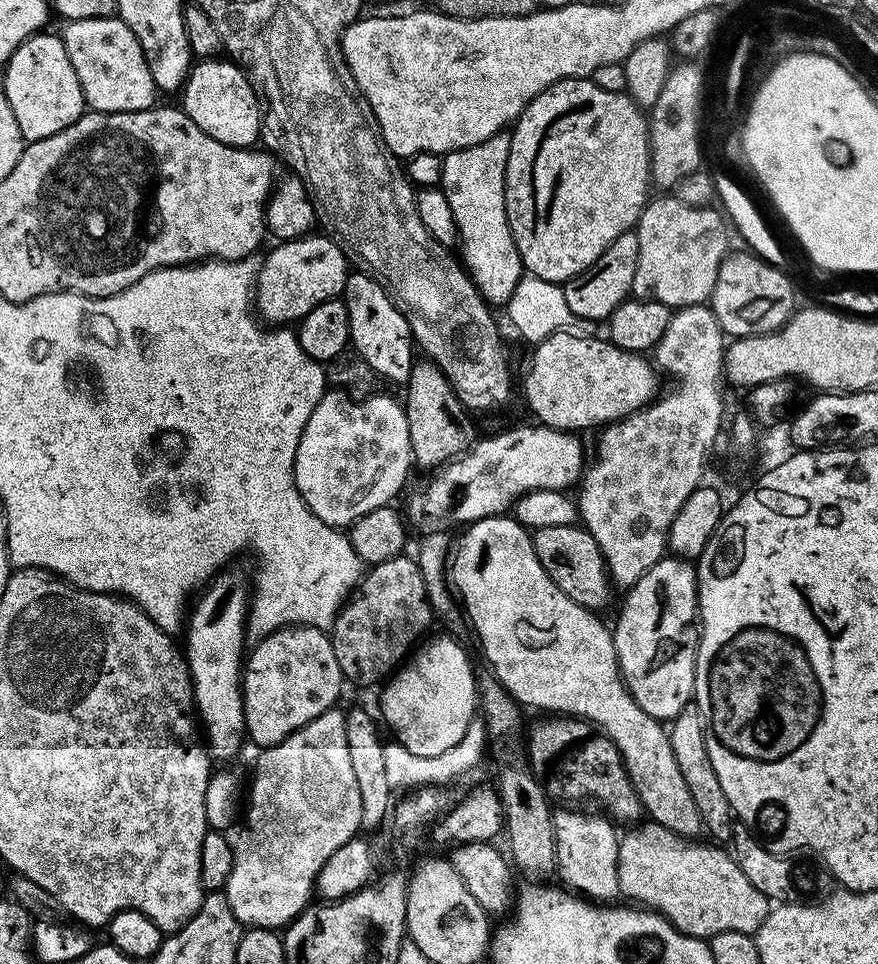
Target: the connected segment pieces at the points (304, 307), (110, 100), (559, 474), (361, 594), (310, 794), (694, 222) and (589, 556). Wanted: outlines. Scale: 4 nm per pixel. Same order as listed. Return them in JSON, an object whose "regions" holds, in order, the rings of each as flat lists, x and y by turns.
{"regions":[[[305,234,298,240,285,240,258,264,254,308,261,321,272,326,288,326,303,320,314,306,337,299,350,275,350,263,342,249,324,234]],[[119,15,99,16,85,20,73,20,63,25,62,39,66,46,66,54,70,54,70,66,74,66,74,74,78,74,78,82,82,86,84,103,94,112,137,112,153,107,157,103,156,88,158,82,150,74,150,66,144,57,142,46,134,34,134,30]],[[535,426,536,428,508,428,505,432,496,432,493,436,488,436,477,439,472,447,467,452,456,457,455,460,448,461,447,464,435,469,431,473,432,476,424,484,424,489,421,492,416,492,408,500,408,516,406,512,406,520,409,525,412,524,416,528,424,528,423,530,440,530,443,529,443,524,460,524,459,526,467,526,473,524,475,520,481,520,487,516,499,516,507,513,513,507,515,501,519,500,521,496,527,496,530,492,537,492,538,490,554,490,555,492,564,492,568,487,575,485,581,479,582,473,586,467,586,460,584,461,584,448,580,445,579,435,573,434,568,430,561,430,558,428,549,428,547,426]],[[408,554,373,564,340,609,330,629,330,639,343,679,358,686,384,682,397,671,400,659,432,624,434,609,420,573,420,565]],[[336,706,329,708,321,716,299,728,297,732,290,733,282,742,265,748,259,753,260,757,256,760,256,769,252,772,252,789,248,792,248,813,244,816,244,829,241,830,240,837,235,837,232,846,234,862,226,885,230,910,234,910,234,914,240,920,241,925,280,930,291,924,305,908,309,907,310,901,313,899,311,896,314,896,316,879,322,870,322,866,326,866,330,854,334,854,334,850,338,850,338,846,346,846,346,842,353,840,359,833,356,831,361,831,362,798,358,790,358,778,354,778,354,769,350,766,350,746,346,746,345,713,343,711,339,712,338,709,339,707]],[[675,198,655,200,644,205,644,211,634,225,638,238,638,266,634,270,631,295,637,300,657,300,673,310,704,304,711,297,718,270,730,252,725,217,719,211,716,213,712,206,686,205]],[[555,524,535,529,531,533,534,550,542,562,542,570,550,574,554,586,562,590,574,602,584,608,601,610,608,604,608,572,604,569,605,553,600,551,598,542,588,529,576,524]]]}

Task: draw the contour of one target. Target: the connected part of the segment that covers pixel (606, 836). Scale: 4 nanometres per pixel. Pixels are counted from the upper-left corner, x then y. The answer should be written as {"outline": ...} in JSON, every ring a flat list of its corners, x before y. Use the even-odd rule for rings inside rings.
{"outline":[[571,807,553,811,552,829,554,830,554,846,556,847,555,875,560,875,559,883,593,902,612,902,620,896,618,882,618,846,620,836,616,832,617,825,607,815,587,816,584,812,571,812]]}

